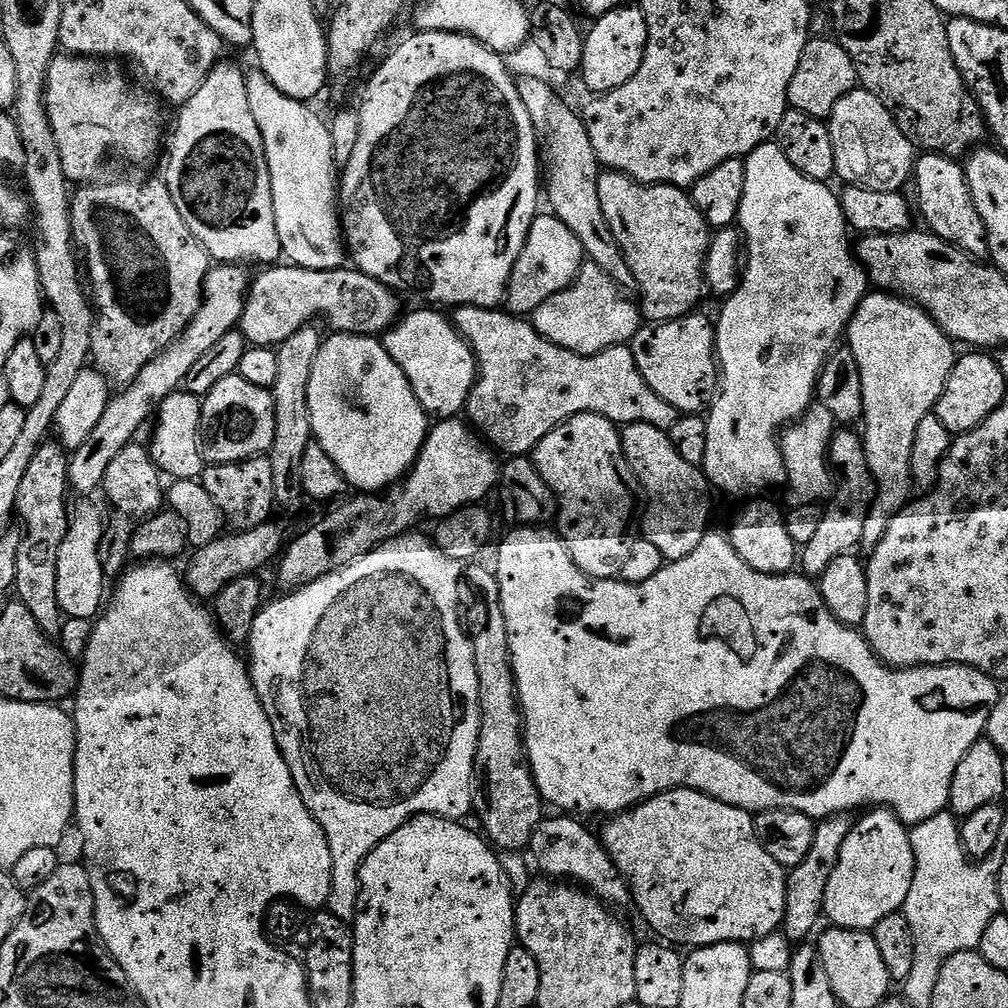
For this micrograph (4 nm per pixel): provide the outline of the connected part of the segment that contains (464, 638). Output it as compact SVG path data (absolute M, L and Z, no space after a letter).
M405 534L397 536L395 539L387 540L377 545L372 551L360 556L352 564L348 564L342 568L336 568L333 572L326 573L317 580L311 581L304 587L289 591L284 594L281 600L269 599L261 608L260 613L254 618L254 626L252 634L248 637L246 645L247 651L252 651L252 660L250 656L250 671L252 681L254 682L254 690L258 694L258 698L262 702L262 706L266 710L266 714L270 718L270 726L274 726L274 734L276 741L280 747L280 753L284 755L286 766L290 766L290 774L294 778L294 782L298 786L298 794L302 794L302 802L310 810L310 814L322 826L322 830L328 839L330 846L330 858L332 859L332 889L330 890L330 898L328 899L327 911L333 912L338 918L352 922L356 919L356 903L360 897L360 865L364 859L378 847L383 840L390 838L390 834L394 834L394 830L398 830L408 820L414 816L441 816L447 820L457 822L463 821L464 815L473 811L472 806L472 780L474 779L474 770L476 769L476 751L478 750L478 742L480 741L480 679L478 678L478 670L474 662L474 650L472 643L468 640L468 633L465 625L462 623L462 564L461 561L450 558L445 554L438 545L431 539L428 540L424 536L414 536L415 534Z

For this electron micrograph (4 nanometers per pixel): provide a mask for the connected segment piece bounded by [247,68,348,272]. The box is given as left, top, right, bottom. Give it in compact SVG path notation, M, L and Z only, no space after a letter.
M258 68L247 73L247 93L250 112L258 125L258 130L262 133L263 148L266 150L274 202L275 228L283 257L286 260L288 258L287 261L295 267L319 272L329 272L343 267L348 255L339 215L340 168L334 158L327 121L323 121L305 101L282 94Z

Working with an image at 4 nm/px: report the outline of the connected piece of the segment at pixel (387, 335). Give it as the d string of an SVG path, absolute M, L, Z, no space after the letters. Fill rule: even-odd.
M424 306L421 312L401 315L383 333L382 343L390 358L402 368L428 416L456 418L467 409L468 395L476 384L476 356L451 319L440 312L443 311Z

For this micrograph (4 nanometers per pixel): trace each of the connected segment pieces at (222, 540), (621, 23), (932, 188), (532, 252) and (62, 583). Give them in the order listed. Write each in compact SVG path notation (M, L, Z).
M265 522L253 528L229 531L227 534L221 534L214 542L210 542L210 546L195 549L191 553L193 556L188 564L188 572L183 573L189 592L197 598L205 598L204 596L215 598L222 590L222 586L234 582L234 578L259 573L261 571L259 568L267 560L275 561L281 555L286 539L284 540L283 530L272 523Z
M626 2L620 8L610 10L605 16L595 17L592 29L587 29L584 37L584 53L579 75L584 76L584 84L592 94L603 94L626 86L644 61L648 45L648 27L643 7Z
M924 152L923 155L915 161L914 164L914 184L916 180L916 200L914 196L914 204L918 209L918 216L925 220L927 231L936 235L938 238L946 241L946 243L950 243L954 245L956 248L960 248L961 251L967 252L969 256L973 258L984 258L988 256L988 235L986 234L986 226L982 222L982 214L978 214L978 206L974 206L974 198L970 194L970 186L968 185L968 179L966 178L966 174L964 173L964 164L961 163L959 159L953 158L951 156L942 156L939 152Z
M551 214L537 215L530 226L530 234L522 246L522 254L510 274L508 295L506 297L507 311L521 318L531 317L533 312L546 302L546 298L554 298L562 290L566 290L580 275L580 268L586 263L582 250L582 242L574 238L570 226Z
M92 502L80 503L84 504L78 505L77 508L75 505L71 509L66 538L62 542L62 550L58 550L58 594L56 597L58 598L58 606L60 607L61 613L65 617L91 621L93 618L99 617L102 611L102 605L106 600L106 592L104 596L106 577L102 570L102 564L98 560L99 542L102 540L106 516L105 513L100 513L98 505L88 504Z

